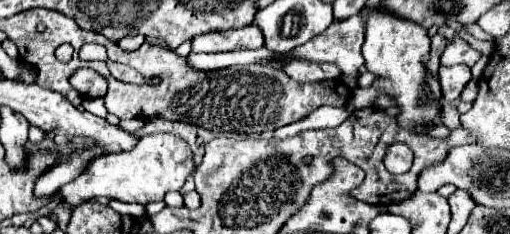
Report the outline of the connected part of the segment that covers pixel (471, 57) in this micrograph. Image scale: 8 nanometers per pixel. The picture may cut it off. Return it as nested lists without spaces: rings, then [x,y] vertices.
[[[454,38],[442,52],[440,56],[440,64],[442,66],[456,66],[456,64],[466,64],[466,66],[474,66],[480,60],[480,52],[476,52],[474,48],[470,48],[462,38]]]

